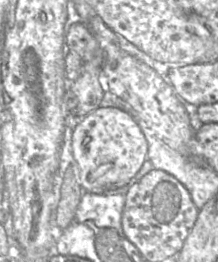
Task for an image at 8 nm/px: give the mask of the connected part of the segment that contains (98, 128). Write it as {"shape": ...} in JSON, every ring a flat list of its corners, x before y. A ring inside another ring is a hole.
{"shape":[[98,107,75,126,72,153,79,167,79,183,84,192,104,194,122,189,138,173,147,159,148,142,133,118,115,107]]}

